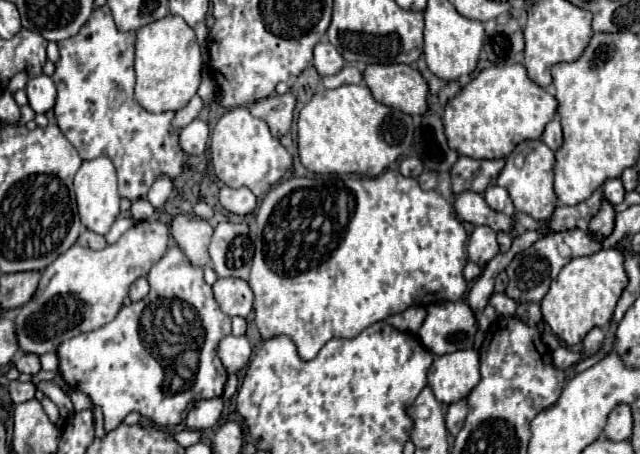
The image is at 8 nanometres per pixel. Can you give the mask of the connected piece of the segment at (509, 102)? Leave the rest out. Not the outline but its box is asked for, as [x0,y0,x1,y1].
[443,63,557,159]

